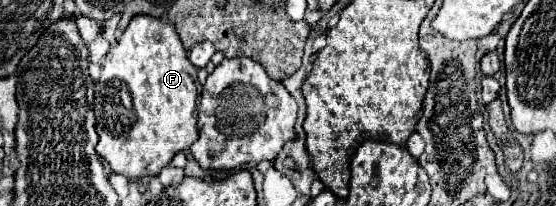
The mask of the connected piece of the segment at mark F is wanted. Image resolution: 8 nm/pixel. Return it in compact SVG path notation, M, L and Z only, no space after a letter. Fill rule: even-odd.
M135 16L105 56L103 72L95 86L95 120L99 134L97 154L111 166L111 172L123 174L129 180L157 176L177 152L187 150L199 138L195 106L197 68L189 62L175 28L151 16Z

